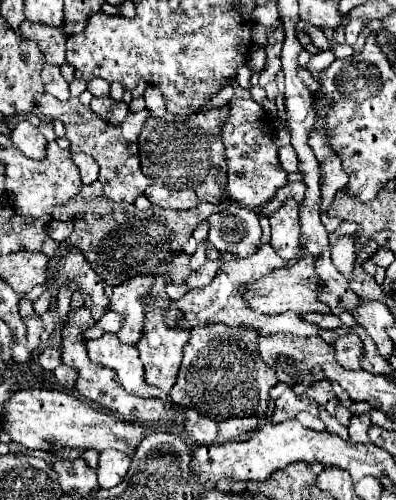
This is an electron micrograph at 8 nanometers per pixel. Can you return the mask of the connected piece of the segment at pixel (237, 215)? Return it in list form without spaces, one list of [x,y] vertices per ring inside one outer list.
[[[233,202],[219,214],[209,216],[209,242],[217,250],[229,250],[247,258],[261,244],[261,226],[253,210]]]

